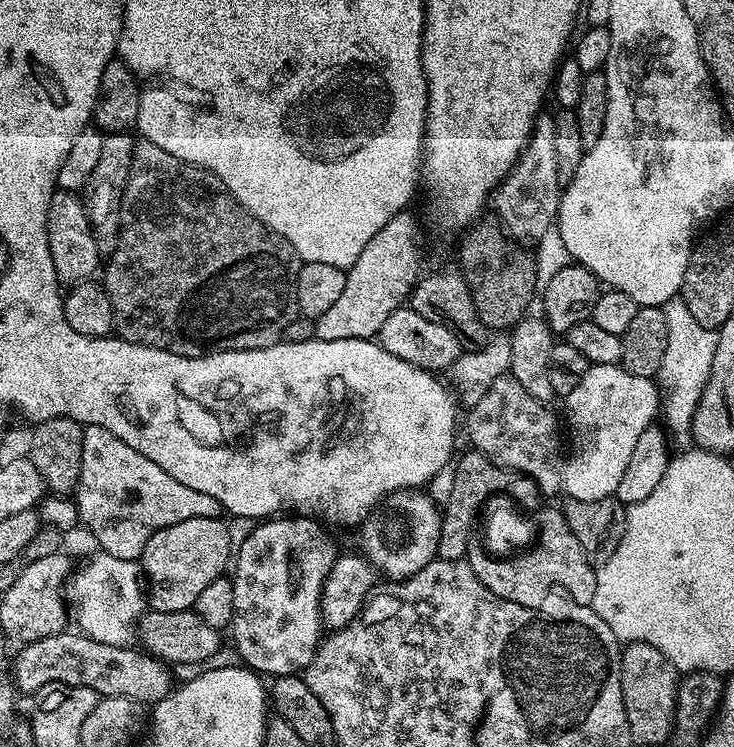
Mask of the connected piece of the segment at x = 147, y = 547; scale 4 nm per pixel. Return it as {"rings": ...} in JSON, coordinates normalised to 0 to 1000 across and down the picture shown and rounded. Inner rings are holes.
{"rings":[[[253,693],[253,699],[237,699],[237,704],[226,704],[211,712],[196,728],[193,766],[199,772],[199,798],[210,819],[253,819],[266,810],[270,795],[286,784],[298,771],[307,770],[313,751],[319,744],[319,723],[311,714],[304,695]]]}

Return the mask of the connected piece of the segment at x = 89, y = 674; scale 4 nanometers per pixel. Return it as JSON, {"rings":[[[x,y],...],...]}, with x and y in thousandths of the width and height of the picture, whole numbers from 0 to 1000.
{"rings":[[[89,843],[56,857],[45,857],[29,867],[33,869],[22,878],[22,910],[19,909],[20,920],[29,928],[53,928],[74,916],[94,916],[117,918],[138,934],[170,932],[192,944],[210,945],[229,932],[237,920],[233,896],[222,885],[191,870],[184,873],[184,866],[146,862],[104,843]]]}

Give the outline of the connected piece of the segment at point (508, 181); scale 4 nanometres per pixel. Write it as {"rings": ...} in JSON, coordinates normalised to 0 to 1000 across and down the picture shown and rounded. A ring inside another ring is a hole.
{"rings":[[[749,155],[732,157],[718,195],[670,265],[670,276],[674,276],[696,313],[706,319],[733,321],[753,304],[762,288],[766,248],[759,236],[753,163],[755,158]]]}

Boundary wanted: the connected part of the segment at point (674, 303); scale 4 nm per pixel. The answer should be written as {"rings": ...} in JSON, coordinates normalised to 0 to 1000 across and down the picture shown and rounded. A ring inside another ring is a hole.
{"rings":[[[917,399],[903,408],[907,420],[907,479],[902,479],[902,490],[896,509],[906,519],[911,519],[910,530],[902,535],[902,557],[910,561],[909,572],[921,578],[936,580],[943,572],[943,556],[956,533],[956,522],[970,499],[973,469],[977,446],[971,440],[956,436],[946,420],[935,410],[931,399]]]}

